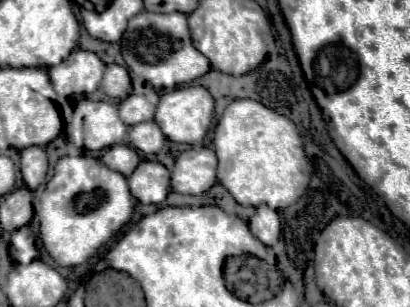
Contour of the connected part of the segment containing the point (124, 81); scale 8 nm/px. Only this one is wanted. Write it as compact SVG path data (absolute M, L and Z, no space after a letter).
M108 65L100 89L112 99L126 99L128 95L132 95L128 69L122 65Z

